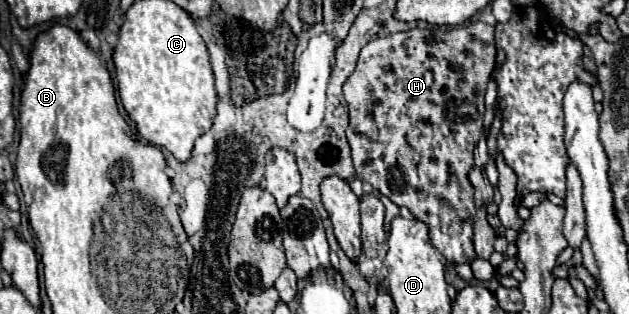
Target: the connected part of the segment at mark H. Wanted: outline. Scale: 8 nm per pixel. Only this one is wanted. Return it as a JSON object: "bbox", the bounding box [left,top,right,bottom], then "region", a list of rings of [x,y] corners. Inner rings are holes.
{"bbox":[343,22,495,264],"region":[[[471,22],[467,26],[459,28],[413,28],[407,32],[391,34],[385,38],[377,38],[369,42],[361,54],[355,72],[349,76],[349,80],[343,86],[343,94],[349,106],[349,128],[347,128],[347,140],[351,146],[353,154],[353,166],[357,172],[357,178],[365,180],[371,184],[373,190],[379,190],[383,196],[387,196],[391,202],[397,206],[405,206],[411,210],[411,214],[425,222],[429,226],[429,236],[433,246],[439,250],[439,254],[449,262],[449,264],[463,264],[463,262],[473,262],[475,250],[473,250],[473,220],[475,220],[475,204],[473,204],[473,186],[469,182],[469,170],[473,168],[473,150],[479,142],[481,130],[483,130],[483,114],[485,114],[485,90],[489,76],[495,66],[495,38],[493,38],[493,26],[483,24],[483,22]]]}

